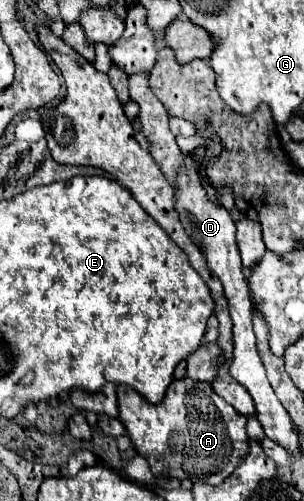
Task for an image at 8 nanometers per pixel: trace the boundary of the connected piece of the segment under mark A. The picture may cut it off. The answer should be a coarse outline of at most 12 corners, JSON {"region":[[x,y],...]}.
{"region":[[174,379],[154,405],[118,385],[118,417],[154,475],[220,485],[246,417]]}

